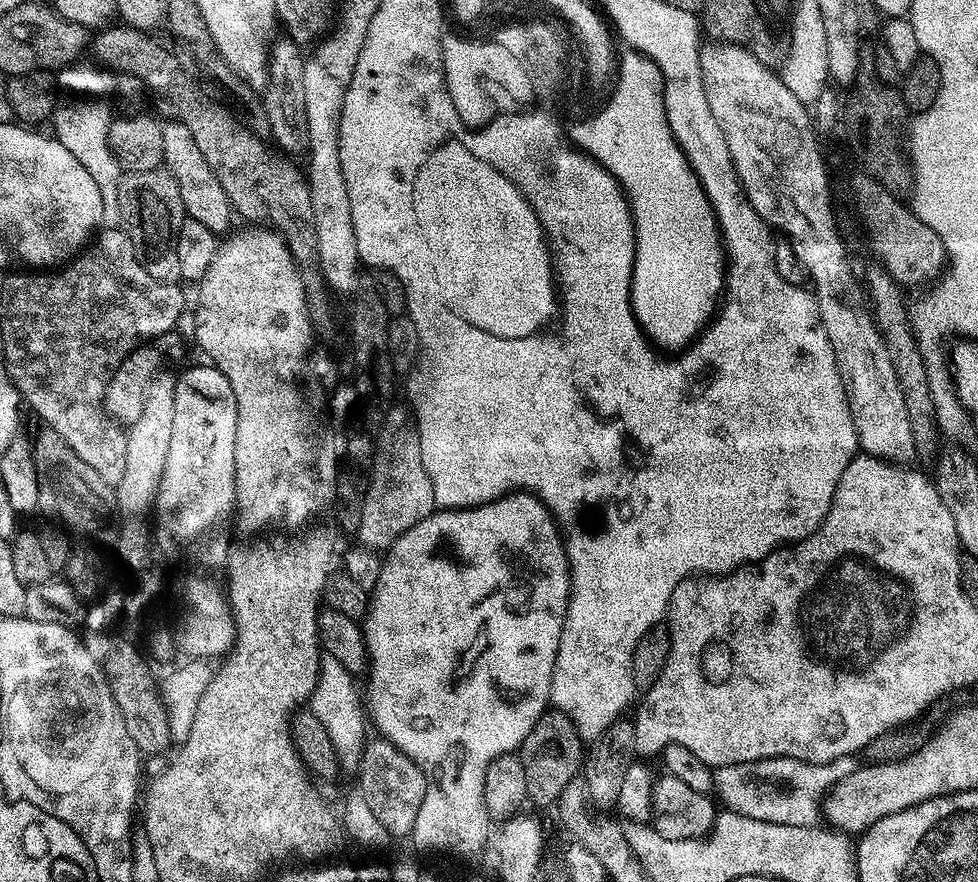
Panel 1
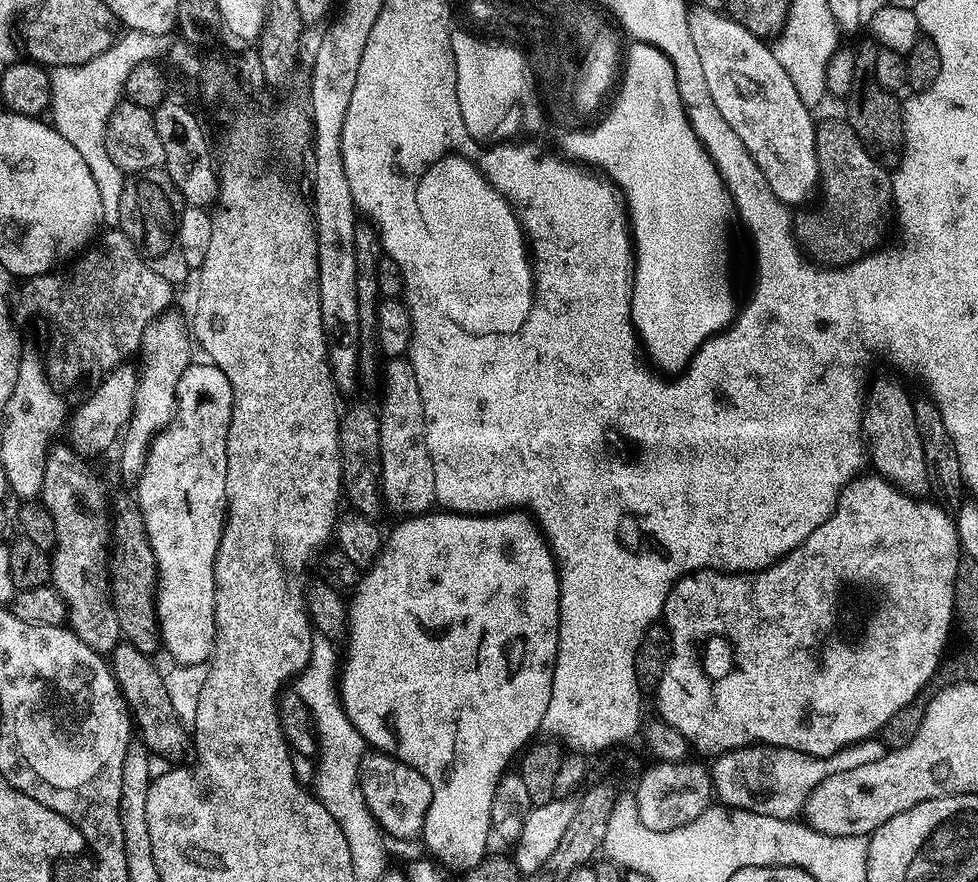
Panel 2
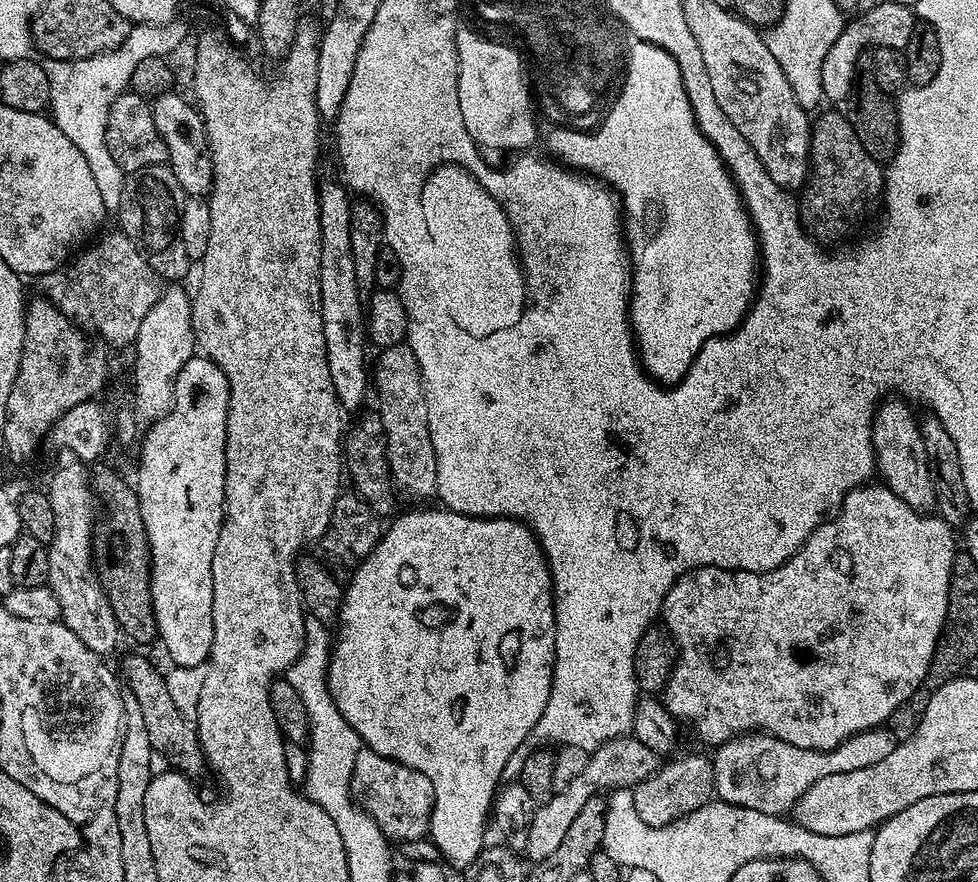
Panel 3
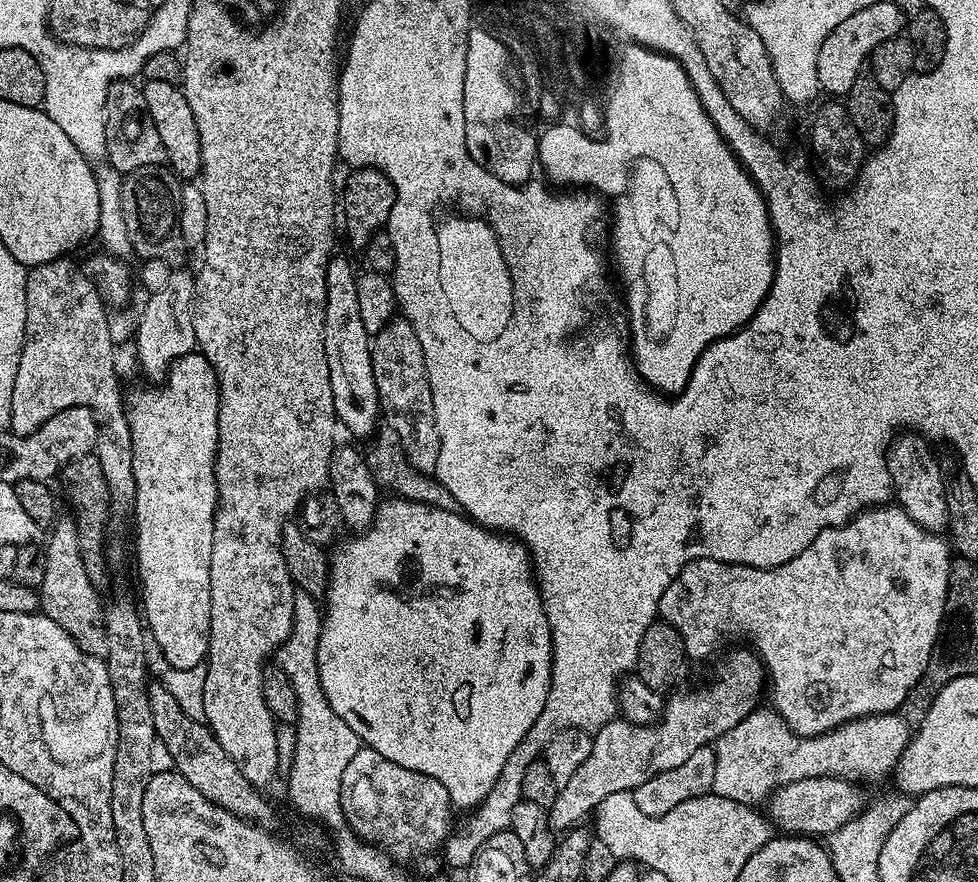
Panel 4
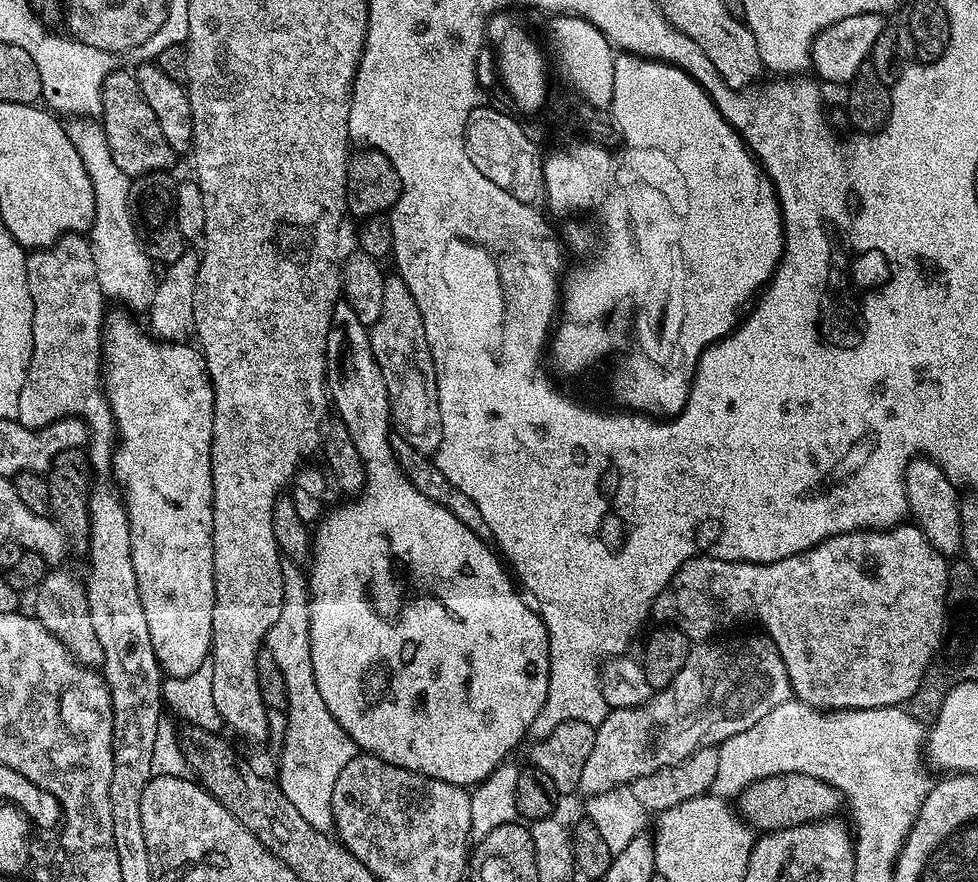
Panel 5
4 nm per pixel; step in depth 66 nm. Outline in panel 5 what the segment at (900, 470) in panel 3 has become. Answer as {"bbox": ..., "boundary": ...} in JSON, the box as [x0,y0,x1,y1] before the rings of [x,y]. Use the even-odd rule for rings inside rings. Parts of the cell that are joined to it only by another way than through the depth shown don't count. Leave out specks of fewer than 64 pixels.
{"bbox":[904,458,962,558],"boundary":[[[913,458],[904,471],[904,497],[908,500],[908,512],[925,538],[946,558],[960,552],[962,546],[962,526],[958,526],[957,485],[932,460]]]}

